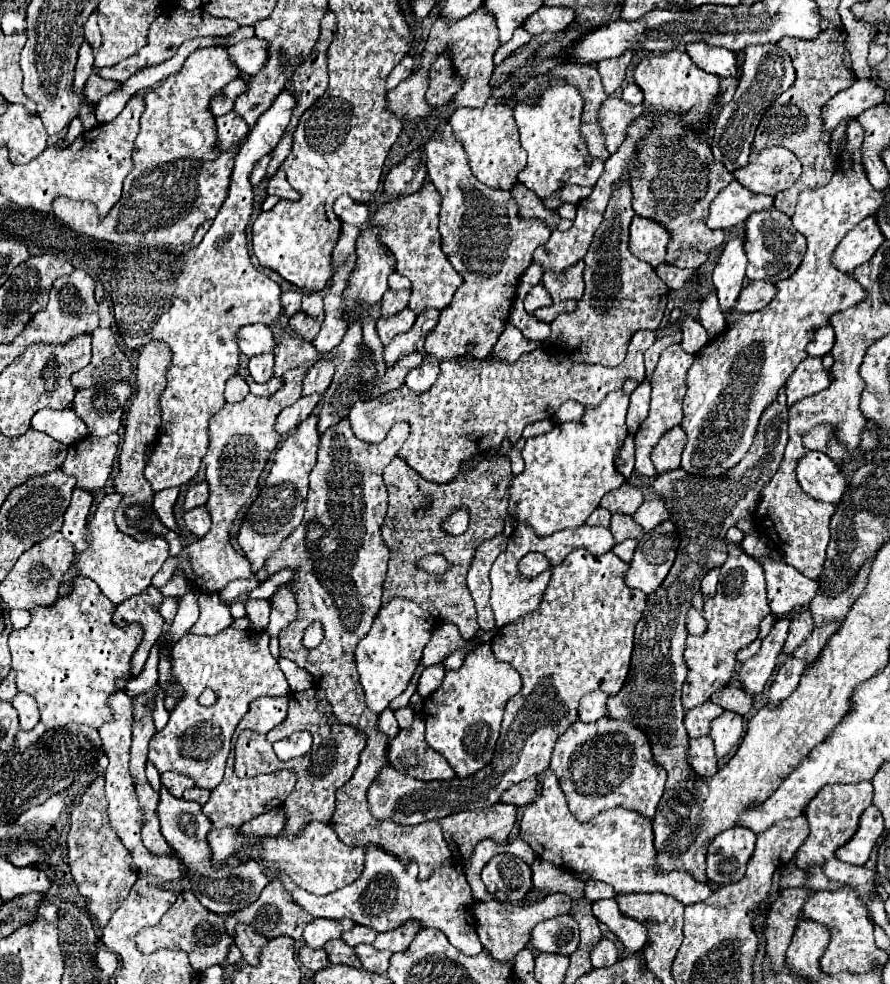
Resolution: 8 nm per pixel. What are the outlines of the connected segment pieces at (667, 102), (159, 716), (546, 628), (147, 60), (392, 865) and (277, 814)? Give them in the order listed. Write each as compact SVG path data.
M666 51L666 53L652 53L646 55L634 71L634 83L640 87L640 91L644 93L644 101L648 105L660 107L660 111L676 111L684 115L684 121L694 123L696 127L700 127L700 119L710 111L712 101L716 99L718 93L718 83L720 79L712 73L704 73L702 69L698 69L690 57L686 55L686 51Z
M158 685L158 693L152 701L152 719L155 724L156 732L162 730L168 722L169 715L164 707L164 690Z
M574 549L558 567L554 567L550 585L542 595L542 607L538 607L534 613L528 613L522 621L498 629L492 639L492 651L496 659L510 663L522 677L522 691L518 691L506 705L494 761L490 761L490 765L480 769L474 777L454 777L450 781L430 783L414 781L412 777L394 771L392 765L386 765L368 791L372 815L376 819L392 819L400 825L418 825L422 821L446 817L450 813L490 807L498 803L502 791L510 789L514 783L520 783L530 775L540 775L550 765L550 755L558 737L578 719L580 697L594 689L602 689L606 695L616 695L626 681L634 647L634 627L646 607L646 595L638 589L630 589L624 583L626 569L628 563L618 559L612 551L594 557L586 549Z
M172 7L168 9L164 15L158 15L154 19L154 23L150 25L150 31L148 31L148 37L146 37L146 45L132 57L124 59L122 63L114 65L114 67L106 67L106 69L100 69L98 75L104 77L104 79L114 79L118 83L126 81L128 77L132 77L134 73L138 73L142 67L150 67L150 65L158 65L170 57L174 57L174 53L178 51L178 47L182 45L182 41L186 39L194 39L194 37L226 37L230 33L234 33L240 25L236 21L230 21L230 19L218 19L210 13L206 13L206 9L194 9L194 11L182 11L178 7Z
M376 845L366 847L366 865L356 879L356 883L346 885L342 891L334 891L330 895L318 897L310 895L304 889L296 887L286 875L274 873L270 869L264 869L264 873L270 879L282 879L286 885L286 891L294 897L294 901L304 907L312 917L326 917L326 919L352 919L356 925L366 925L370 929L376 929L378 933L386 933L390 929L396 929L396 925L404 925L410 919L416 919L420 927L434 927L440 929L448 941L462 951L464 955L478 955L484 947L474 933L474 905L470 885L464 877L462 863L458 859L444 861L442 867L438 867L426 881L420 881L416 877L416 865L404 867L396 857L390 857L390 853L384 853Z
M272 809L264 815L258 815L256 819L241 826L242 834L249 843L250 839L259 840L264 837L276 837L286 825L286 813L284 809Z

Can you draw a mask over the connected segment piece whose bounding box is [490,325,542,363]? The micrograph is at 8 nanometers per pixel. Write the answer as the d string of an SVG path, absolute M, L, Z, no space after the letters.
M506 325L504 333L500 335L498 343L494 345L492 353L496 359L500 361L508 361L508 363L514 363L520 355L524 353L530 353L534 349L540 349L542 343L540 341L530 341L526 339L514 325Z

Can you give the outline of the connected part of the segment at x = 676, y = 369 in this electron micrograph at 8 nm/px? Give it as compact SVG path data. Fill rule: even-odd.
M670 345L668 349L662 351L660 361L652 373L650 385L652 385L652 403L650 403L650 413L646 417L646 421L642 421L640 429L634 435L634 445L636 445L636 471L640 475L656 475L656 469L652 465L650 453L654 449L654 445L658 443L658 439L672 427L680 425L682 421L682 401L686 395L686 371L690 369L694 361L694 355L688 355L680 345Z

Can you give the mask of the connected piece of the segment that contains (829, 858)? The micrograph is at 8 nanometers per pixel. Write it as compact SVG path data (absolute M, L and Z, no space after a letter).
M870 781L854 785L824 785L806 807L806 819L810 823L810 835L796 851L796 867L808 869L808 881L804 883L810 891L820 891L820 883L834 883L836 849L846 845L858 831L860 815L872 805L873 785Z

